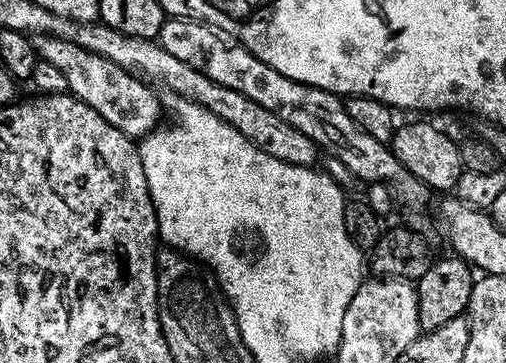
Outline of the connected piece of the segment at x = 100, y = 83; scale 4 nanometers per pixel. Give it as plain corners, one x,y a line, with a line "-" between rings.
38,35
33,38
33,42
39,58
52,63
52,67
58,68
63,73
67,90
80,98
85,105
92,107
92,111
108,119
112,127
124,131
135,139
141,139
155,132
159,124
158,97
141,76
112,63
112,59
104,55
96,55
96,51
77,46
76,43
66,39

